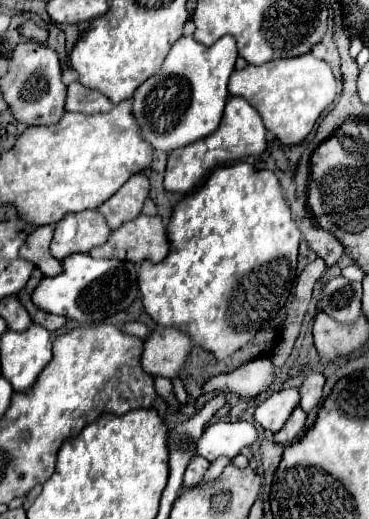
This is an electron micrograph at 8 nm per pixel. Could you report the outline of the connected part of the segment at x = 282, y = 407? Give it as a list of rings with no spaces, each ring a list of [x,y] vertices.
[[[299,389],[277,391],[255,409],[253,413],[255,423],[259,423],[265,431],[277,433],[285,425],[297,403],[299,403]]]

